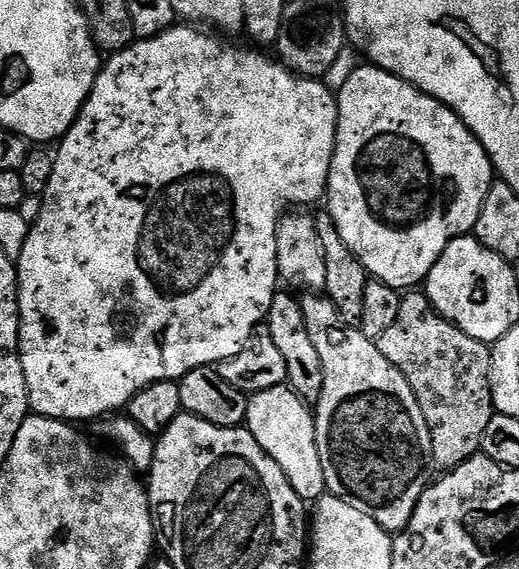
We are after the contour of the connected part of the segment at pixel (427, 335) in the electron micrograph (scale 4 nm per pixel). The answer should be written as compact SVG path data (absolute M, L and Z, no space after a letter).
M409 290L402 295L399 315L395 317L394 324L375 343L383 358L387 358L387 362L391 362L391 366L395 366L395 370L407 378L419 402L419 410L423 410L423 418L431 434L432 467L452 470L478 455L483 442L483 430L487 430L487 422L491 422L495 415L489 385L489 371L493 361L490 345L471 338L471 334L463 334L463 330L459 330L449 320L444 320L421 290Z

